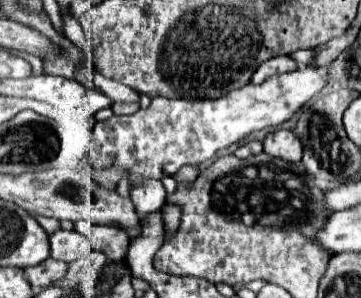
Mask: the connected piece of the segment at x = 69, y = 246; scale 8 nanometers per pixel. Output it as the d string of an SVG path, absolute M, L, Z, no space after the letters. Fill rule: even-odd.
M58 229L56 233L50 235L50 257L58 259L58 261L70 263L70 261L76 261L78 257L86 255L88 251L90 251L88 239L82 233L78 233L76 229L72 229L72 231Z

